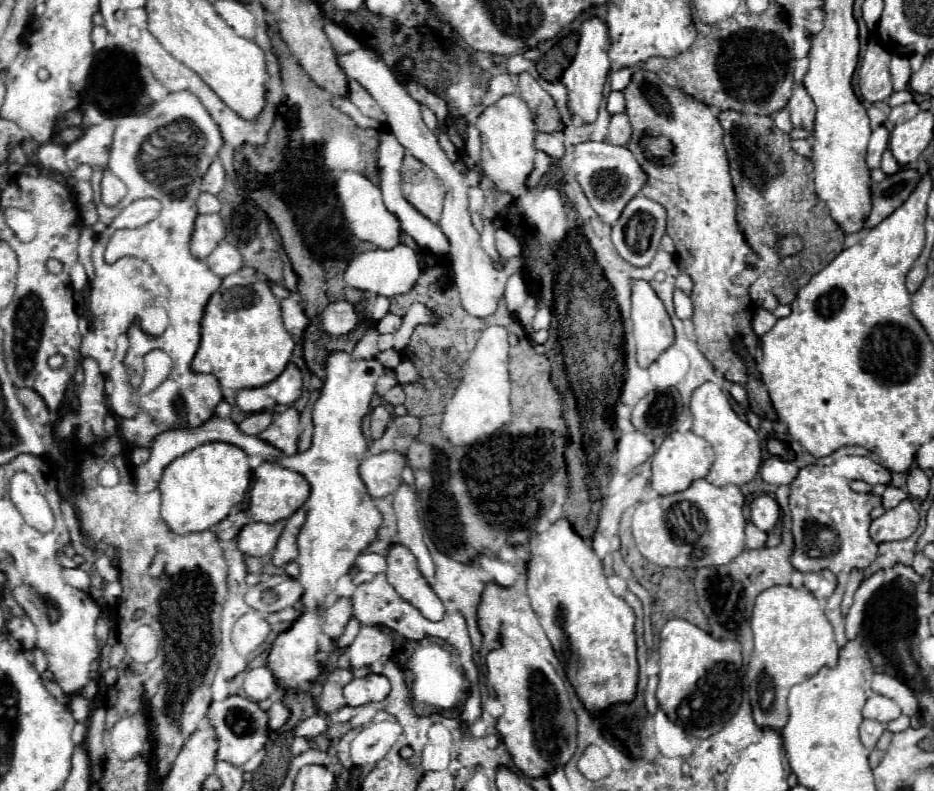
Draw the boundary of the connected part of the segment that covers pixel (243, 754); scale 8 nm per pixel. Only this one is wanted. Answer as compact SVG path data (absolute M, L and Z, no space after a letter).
M231 695L223 701L215 701L209 707L209 725L217 733L219 749L217 749L217 759L227 761L235 767L243 767L253 753L265 747L269 741L269 731L267 731L267 713L251 699L245 699L241 695Z

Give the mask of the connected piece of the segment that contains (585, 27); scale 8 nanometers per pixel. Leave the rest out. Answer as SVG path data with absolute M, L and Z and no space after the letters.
M589 19L581 25L579 31L581 39L577 45L577 55L571 61L571 65L567 67L567 71L561 77L561 83L567 87L567 107L571 115L577 115L583 119L583 123L593 123L597 119L597 109L599 103L603 99L603 85L607 81L611 63L607 57L609 51L609 35L607 35L607 27L601 19Z

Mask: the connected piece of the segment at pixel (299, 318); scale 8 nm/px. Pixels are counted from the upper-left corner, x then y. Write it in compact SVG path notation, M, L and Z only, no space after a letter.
M287 297L287 299L281 301L281 309L283 309L285 329L287 329L291 335L299 337L299 335L305 331L307 323L309 323L307 317L305 317L305 313L303 313L303 307L299 305L299 301L297 301L295 297Z

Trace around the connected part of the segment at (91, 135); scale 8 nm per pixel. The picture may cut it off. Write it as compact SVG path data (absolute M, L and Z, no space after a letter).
M107 117L103 123L89 127L83 133L83 137L79 137L75 143L67 145L65 159L69 169L77 169L79 165L105 167L109 159L113 131L115 131L115 119Z

